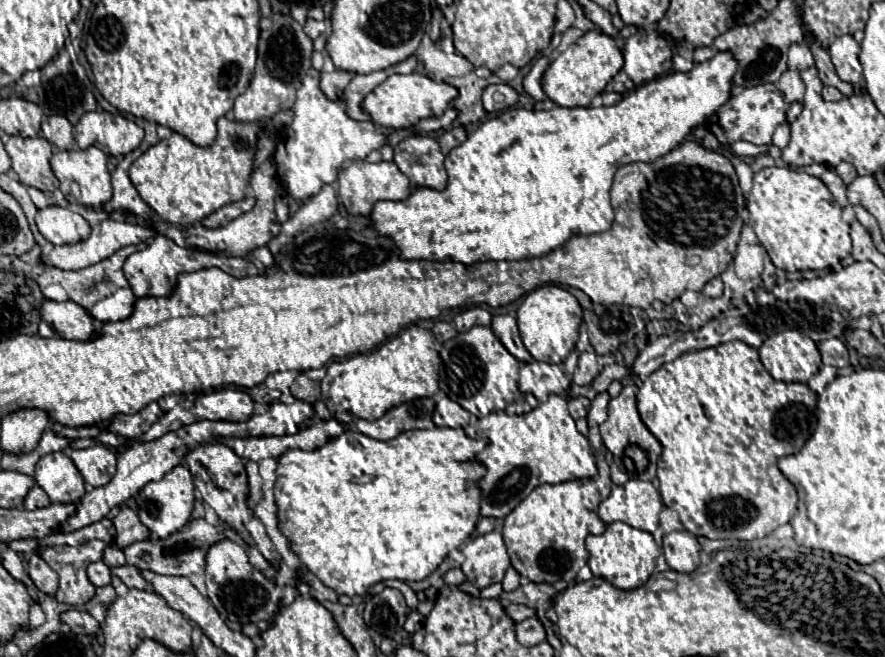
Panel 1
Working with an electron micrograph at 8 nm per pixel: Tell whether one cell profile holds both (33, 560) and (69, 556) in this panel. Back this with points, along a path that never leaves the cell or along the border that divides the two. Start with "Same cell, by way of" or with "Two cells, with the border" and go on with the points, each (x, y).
Two cells, with the border (38, 555), (46, 561), (48, 567), (51, 567), (58, 574), (59, 586), (57, 586), (57, 593), (55, 595)

